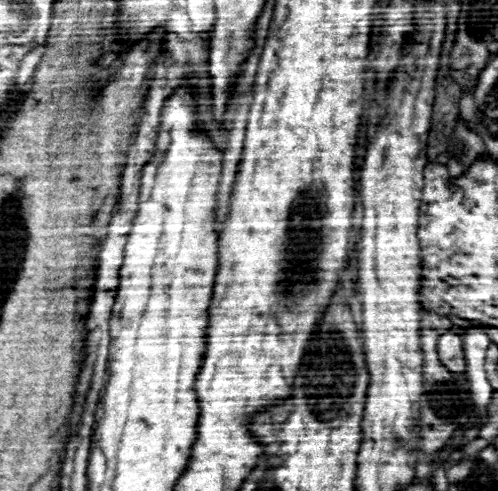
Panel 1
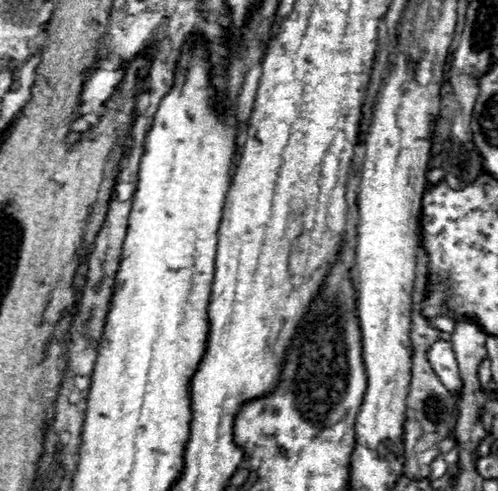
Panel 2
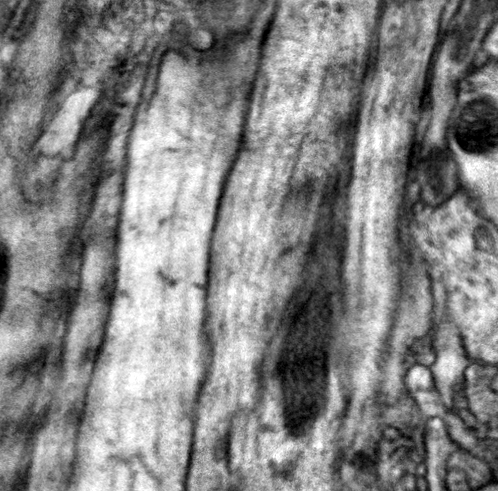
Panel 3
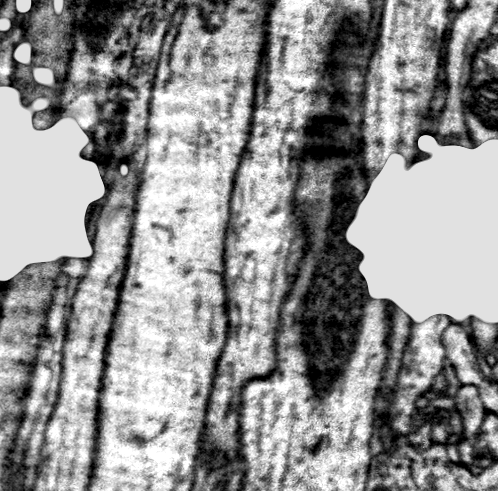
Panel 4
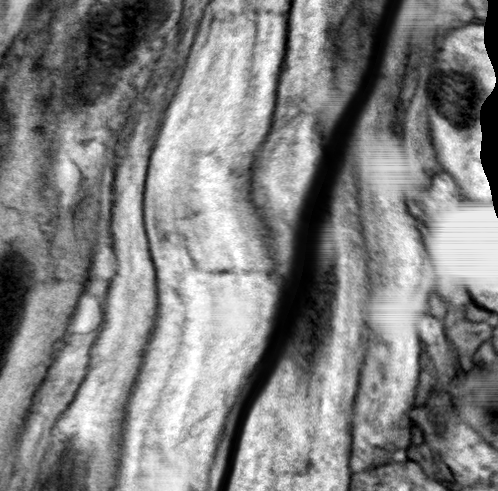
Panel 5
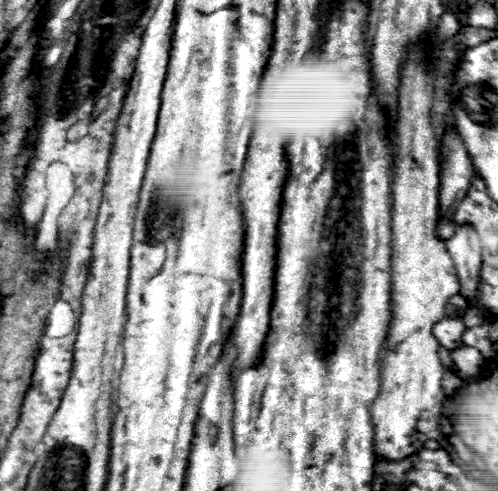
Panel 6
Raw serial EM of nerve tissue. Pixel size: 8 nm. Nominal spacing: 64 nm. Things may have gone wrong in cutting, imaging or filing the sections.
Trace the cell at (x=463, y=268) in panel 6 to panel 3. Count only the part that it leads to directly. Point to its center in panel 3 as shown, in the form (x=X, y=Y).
(x=449, y=364)

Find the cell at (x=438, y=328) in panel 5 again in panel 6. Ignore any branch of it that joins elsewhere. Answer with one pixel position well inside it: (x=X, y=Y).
(x=450, y=332)

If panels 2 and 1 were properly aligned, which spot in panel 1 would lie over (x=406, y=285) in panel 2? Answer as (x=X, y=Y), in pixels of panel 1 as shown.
(x=411, y=277)

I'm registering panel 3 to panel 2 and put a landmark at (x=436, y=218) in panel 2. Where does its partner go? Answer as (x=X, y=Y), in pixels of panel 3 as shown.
(x=419, y=239)

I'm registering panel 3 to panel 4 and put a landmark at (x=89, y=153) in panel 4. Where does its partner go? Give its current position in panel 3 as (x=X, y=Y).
(x=67, y=170)

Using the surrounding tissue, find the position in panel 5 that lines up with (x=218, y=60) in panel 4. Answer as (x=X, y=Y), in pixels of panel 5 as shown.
(x=242, y=60)

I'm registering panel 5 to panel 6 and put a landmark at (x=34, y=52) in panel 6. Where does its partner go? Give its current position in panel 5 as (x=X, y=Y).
(x=37, y=57)

